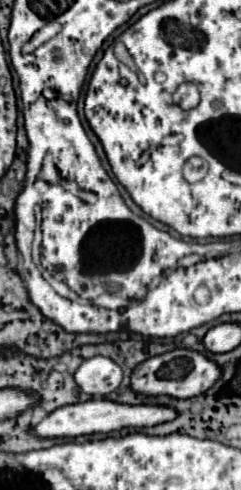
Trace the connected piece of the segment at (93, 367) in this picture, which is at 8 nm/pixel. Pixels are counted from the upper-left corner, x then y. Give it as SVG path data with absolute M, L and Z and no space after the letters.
M102 355L82 361L82 365L74 373L74 381L80 387L80 391L92 397L104 397L116 391L120 379L122 379L120 367L112 359Z

